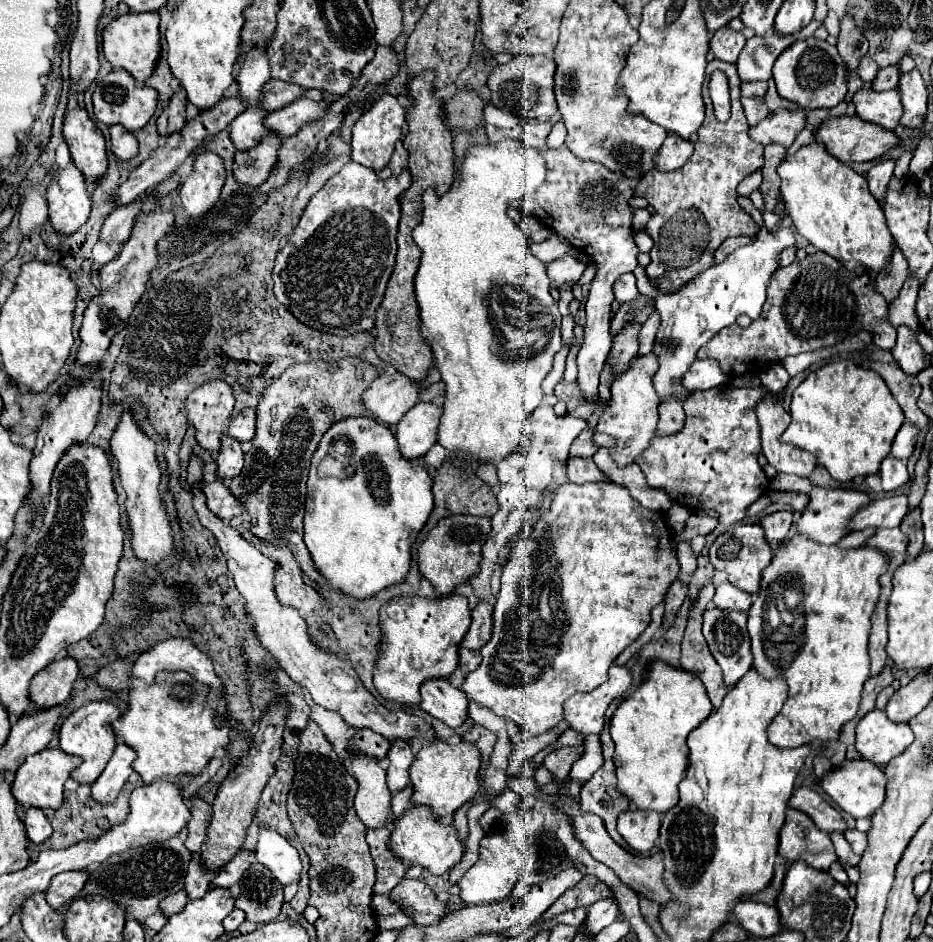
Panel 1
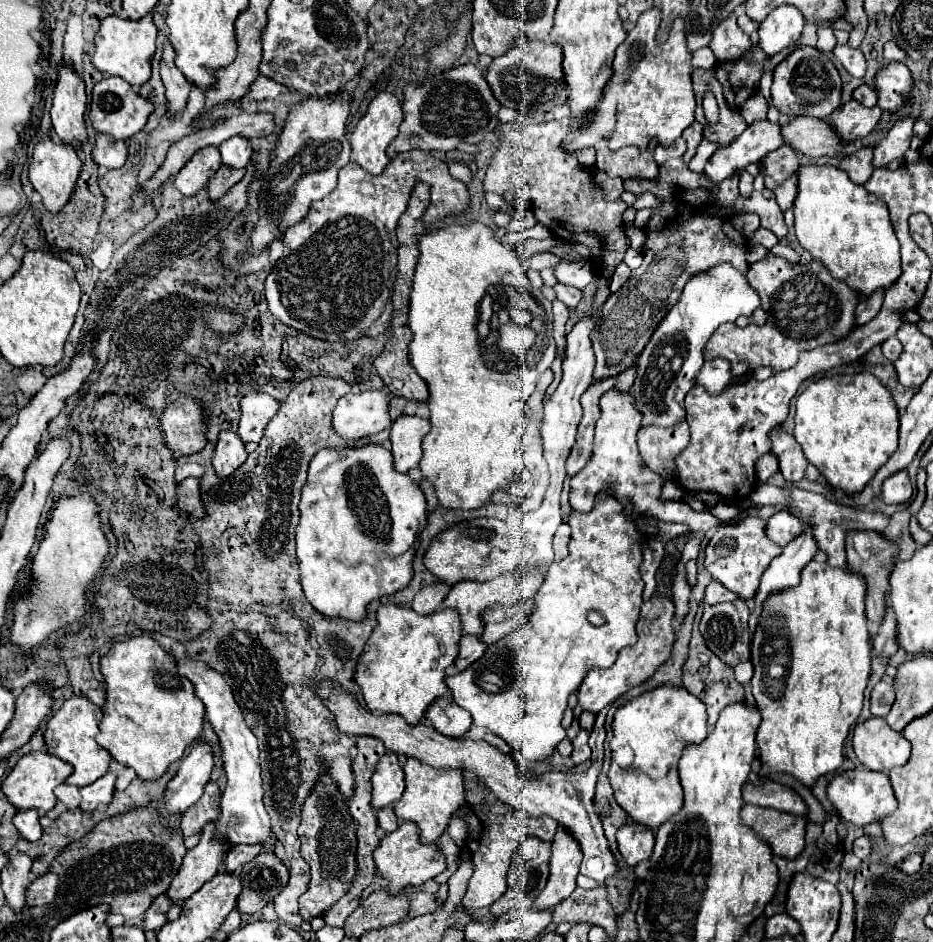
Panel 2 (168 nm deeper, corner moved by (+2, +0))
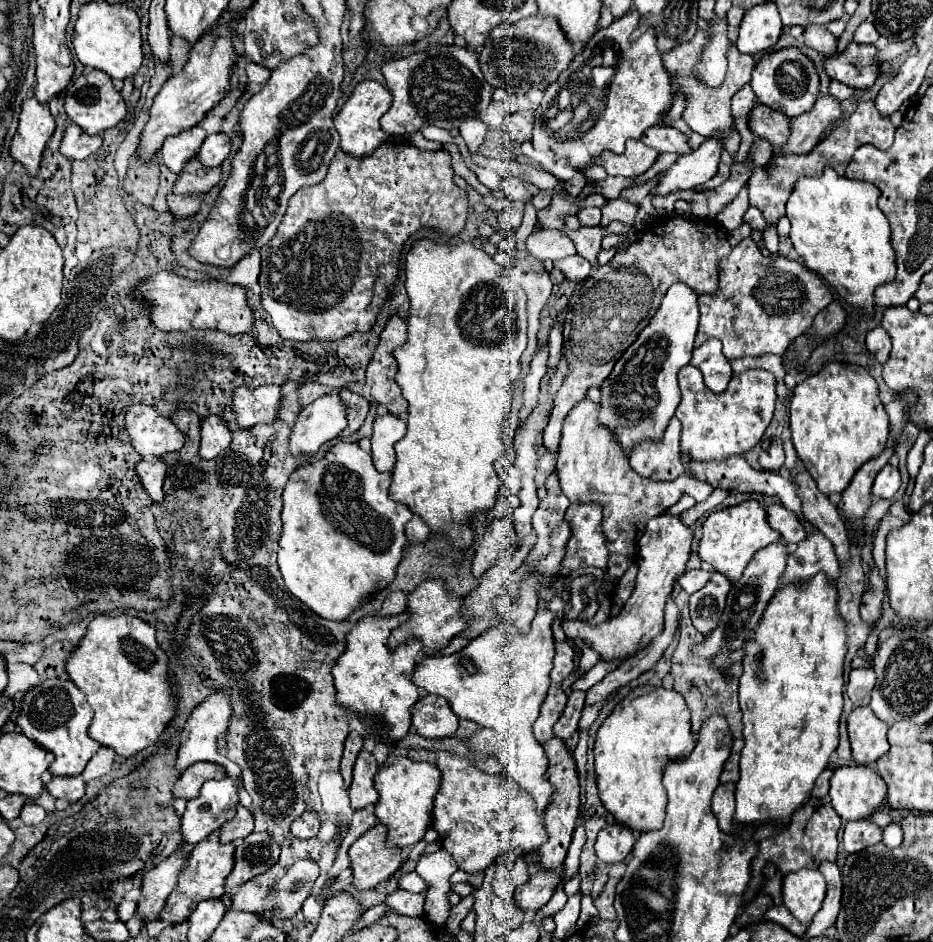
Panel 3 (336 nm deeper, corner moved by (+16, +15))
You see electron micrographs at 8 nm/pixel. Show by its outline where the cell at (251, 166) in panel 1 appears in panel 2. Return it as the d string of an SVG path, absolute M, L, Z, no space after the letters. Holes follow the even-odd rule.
M220 165L220 169L210 177L210 183L208 183L208 195L212 201L220 199L224 195L224 191L228 191L228 187L236 185L242 177L244 177L246 169L230 169L230 167L224 167Z

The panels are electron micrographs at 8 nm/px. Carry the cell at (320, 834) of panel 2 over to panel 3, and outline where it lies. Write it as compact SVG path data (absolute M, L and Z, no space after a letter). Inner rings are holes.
M306 810L302 816L298 816L292 826L290 826L290 832L294 838L298 840L308 840L308 838L314 838L318 836L318 830L320 830L320 818L316 814L316 810Z

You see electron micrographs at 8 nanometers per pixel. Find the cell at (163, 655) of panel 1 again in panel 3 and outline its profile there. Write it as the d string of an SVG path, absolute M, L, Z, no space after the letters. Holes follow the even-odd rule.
M224 776L222 780L208 780L202 784L200 796L188 800L182 816L182 840L186 844L198 844L208 834L216 832L224 822L232 820L240 804L238 788L240 780Z

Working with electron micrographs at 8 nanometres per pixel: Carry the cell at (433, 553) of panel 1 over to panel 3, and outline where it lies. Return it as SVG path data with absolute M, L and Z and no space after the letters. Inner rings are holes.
M512 518L492 520L484 526L484 534L472 558L472 576L480 580L480 576L496 564L500 556L512 556L518 548L518 538L514 534Z

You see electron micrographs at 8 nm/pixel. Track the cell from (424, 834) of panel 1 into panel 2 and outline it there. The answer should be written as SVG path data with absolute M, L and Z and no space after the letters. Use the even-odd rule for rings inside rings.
M410 821L400 823L396 831L386 835L374 849L374 865L382 879L388 881L388 893L400 893L404 887L422 885L446 869L444 855L434 847L418 841L418 827Z

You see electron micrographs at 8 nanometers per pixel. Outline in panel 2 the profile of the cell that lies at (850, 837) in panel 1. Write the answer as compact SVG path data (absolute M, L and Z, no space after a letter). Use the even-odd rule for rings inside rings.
M862 835L862 837L858 837L854 841L854 855L860 857L860 859L864 859L864 857L868 857L872 853L872 847L874 847L872 839L868 835Z

